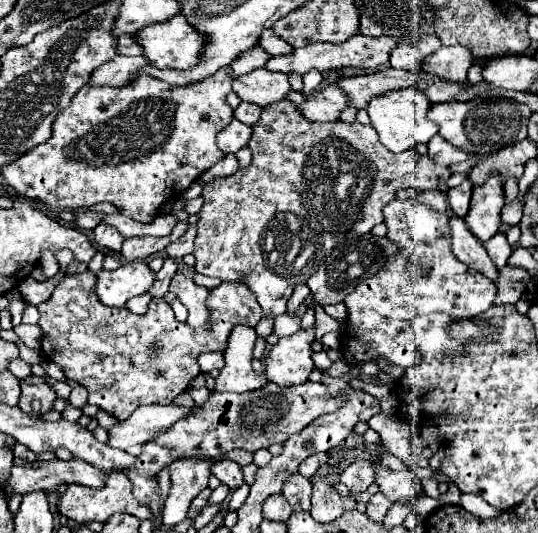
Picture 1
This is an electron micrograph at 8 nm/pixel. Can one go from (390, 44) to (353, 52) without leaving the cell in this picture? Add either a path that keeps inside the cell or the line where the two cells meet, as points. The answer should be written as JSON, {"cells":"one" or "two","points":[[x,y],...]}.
{"cells":"one","points":[[362,52],[354,47],[350,51]]}

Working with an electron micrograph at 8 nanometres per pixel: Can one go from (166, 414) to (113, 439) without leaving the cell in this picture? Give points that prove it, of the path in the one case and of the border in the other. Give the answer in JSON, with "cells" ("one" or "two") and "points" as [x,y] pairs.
{"cells":"one","points":[[139,426]]}

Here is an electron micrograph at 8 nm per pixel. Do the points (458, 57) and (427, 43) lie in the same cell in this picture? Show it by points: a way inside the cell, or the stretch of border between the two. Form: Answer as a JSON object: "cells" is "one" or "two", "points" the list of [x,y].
{"cells":"two","points":[[423,58],[427,57],[428,55],[432,55],[432,53],[435,53],[442,46]]}

